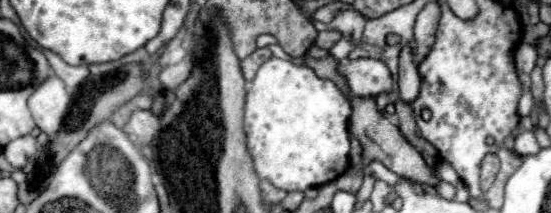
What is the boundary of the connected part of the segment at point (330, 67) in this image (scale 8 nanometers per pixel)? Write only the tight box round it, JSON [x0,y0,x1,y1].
[313,55,347,91]

